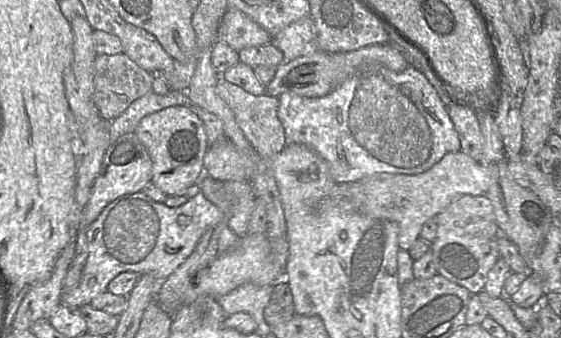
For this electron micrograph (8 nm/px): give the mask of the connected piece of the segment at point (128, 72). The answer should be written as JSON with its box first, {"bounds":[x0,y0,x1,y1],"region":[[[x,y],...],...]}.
{"bounds":[93,53,153,121],"region":[[[124,53],[97,55],[94,61],[93,101],[100,116],[112,121],[138,98],[153,91],[153,75],[132,61]]]}

